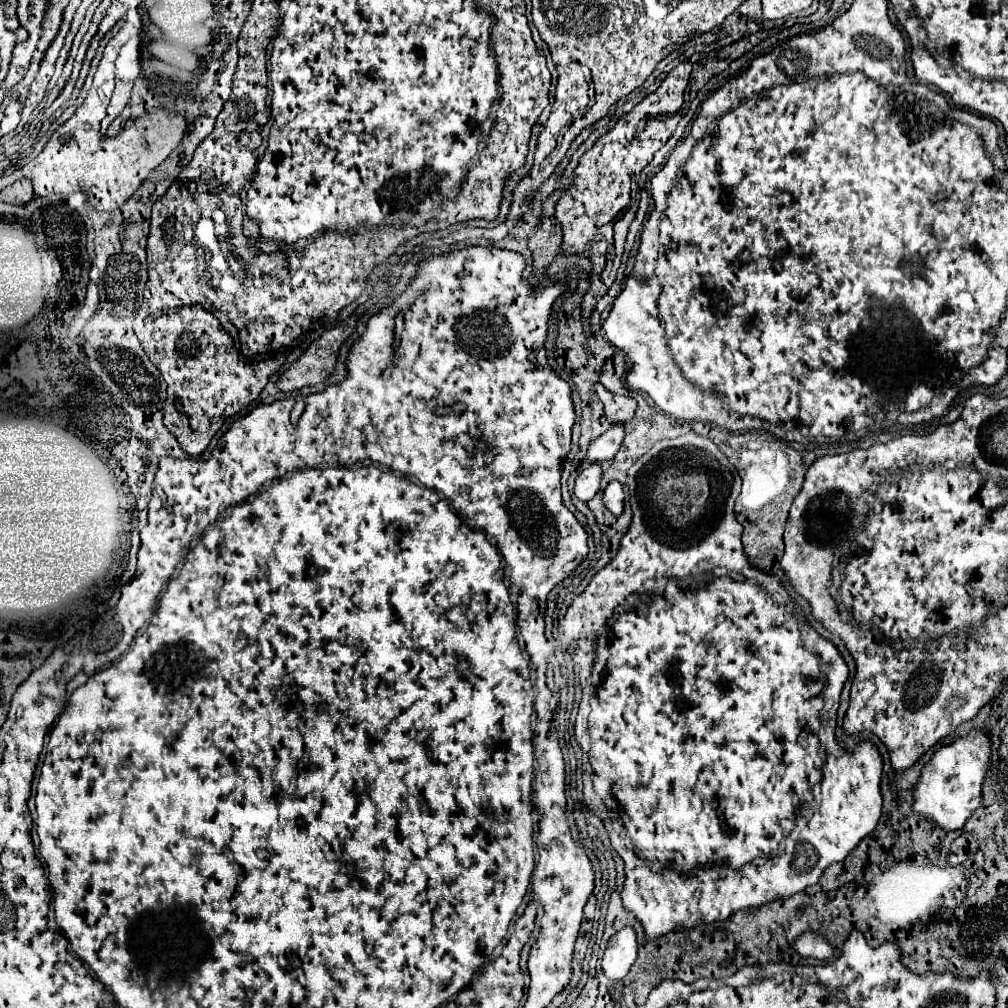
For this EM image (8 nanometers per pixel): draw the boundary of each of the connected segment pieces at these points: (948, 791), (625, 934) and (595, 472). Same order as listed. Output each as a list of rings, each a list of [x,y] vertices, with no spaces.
[[[970,730],[952,744],[942,746],[922,768],[914,788],[912,810],[920,820],[928,820],[944,832],[962,830],[966,820],[982,806],[982,786],[992,764],[992,742],[988,730]]]
[[[628,926],[616,932],[608,940],[600,966],[606,978],[622,980],[628,974],[634,960],[636,960],[636,936],[634,936],[634,930]]]
[[[590,464],[588,468],[584,468],[580,472],[580,476],[576,478],[576,486],[574,486],[574,496],[582,502],[588,502],[594,498],[594,494],[600,488],[600,466],[598,464]]]

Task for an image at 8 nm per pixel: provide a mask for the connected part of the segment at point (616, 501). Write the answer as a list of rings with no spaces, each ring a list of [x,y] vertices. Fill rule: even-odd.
[[[610,482],[610,484],[606,486],[606,490],[604,490],[602,502],[604,502],[604,506],[606,506],[614,516],[620,516],[622,510],[624,510],[622,484],[620,484],[620,482]]]

